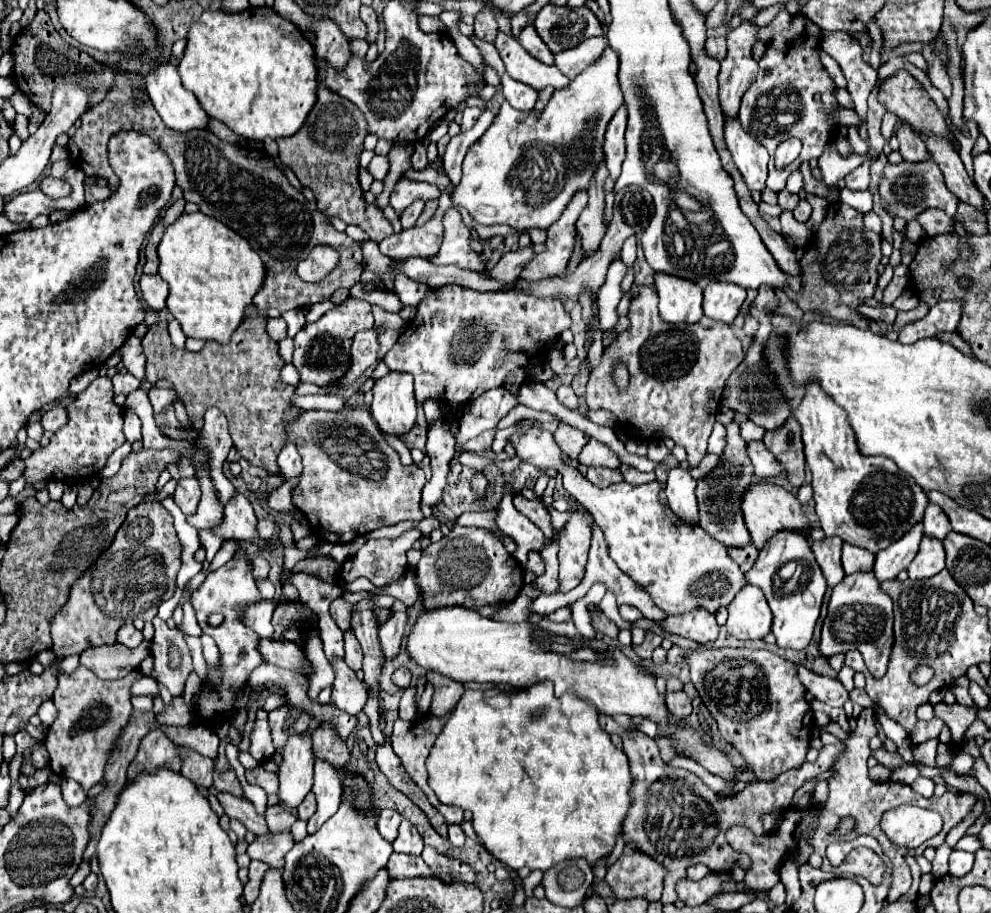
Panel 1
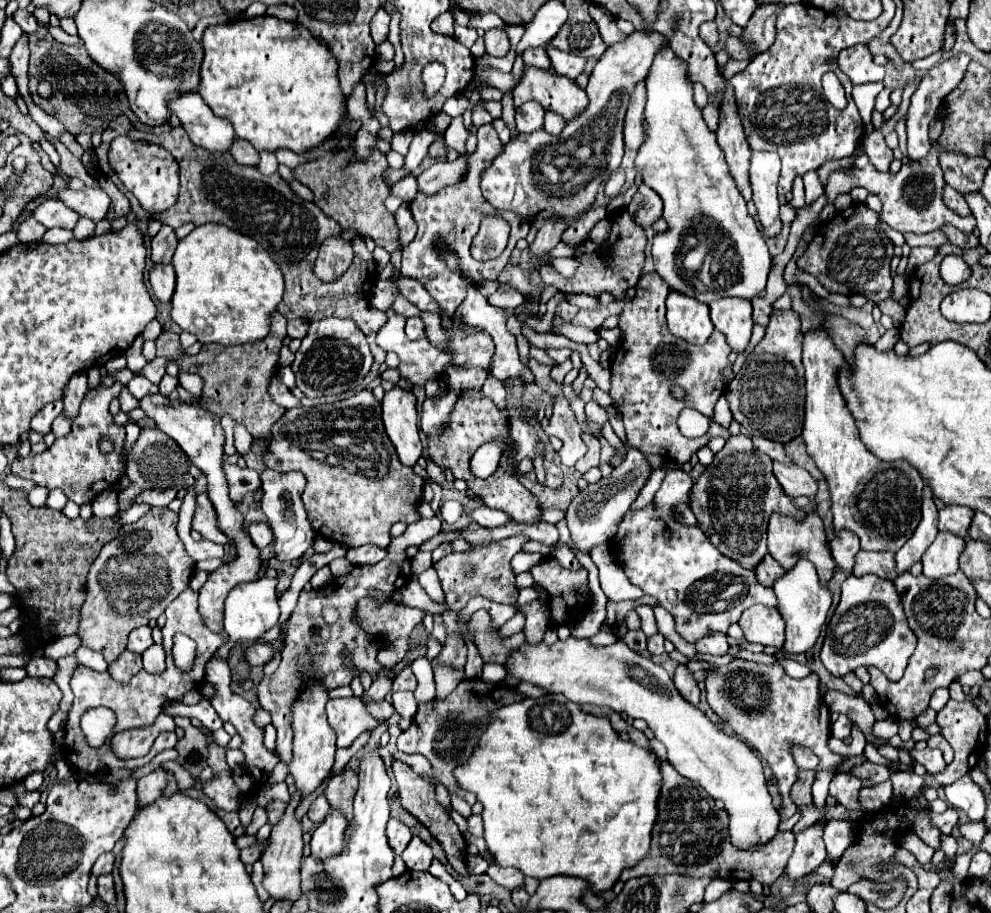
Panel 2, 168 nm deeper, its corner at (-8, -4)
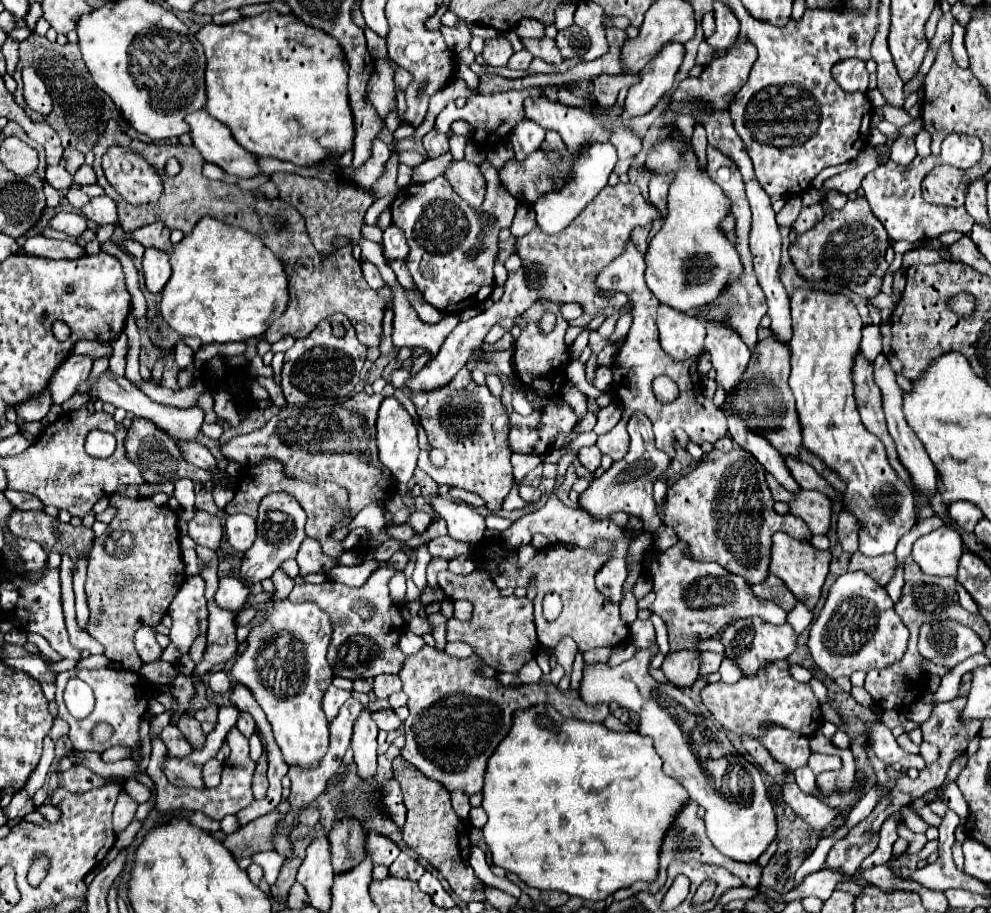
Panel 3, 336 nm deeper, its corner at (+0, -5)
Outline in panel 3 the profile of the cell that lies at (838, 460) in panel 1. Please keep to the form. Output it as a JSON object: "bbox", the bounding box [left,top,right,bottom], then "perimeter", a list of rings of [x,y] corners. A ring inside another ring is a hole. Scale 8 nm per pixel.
{"bbox":[788,288,916,556],"perimeter":[[[796,288],[790,294],[790,308],[792,308],[794,336],[790,340],[792,370],[790,370],[788,384],[796,398],[796,410],[802,422],[804,448],[814,452],[820,460],[824,460],[846,482],[846,492],[842,494],[844,508],[862,522],[860,552],[866,556],[892,554],[898,540],[916,524],[916,510],[914,510],[914,496],[910,488],[904,484],[904,480],[896,476],[896,472],[892,470],[886,458],[884,444],[864,428],[856,408],[852,364],[856,360],[856,352],[860,352],[860,338],[862,338],[864,324],[858,316],[854,302],[844,294],[832,294],[832,292],[814,290],[814,288]]]}

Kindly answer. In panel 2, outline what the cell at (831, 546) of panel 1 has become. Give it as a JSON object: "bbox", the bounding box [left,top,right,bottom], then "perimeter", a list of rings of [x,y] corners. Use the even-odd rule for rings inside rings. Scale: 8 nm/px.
{"bbox":[830,531,860,573],"perimeter":[[[840,531],[830,541],[830,553],[836,563],[836,569],[852,573],[854,555],[860,551],[860,539],[852,531]]]}

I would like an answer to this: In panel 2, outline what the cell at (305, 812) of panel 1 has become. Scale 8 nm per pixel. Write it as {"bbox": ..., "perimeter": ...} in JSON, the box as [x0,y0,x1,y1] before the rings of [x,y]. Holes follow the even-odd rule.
{"bbox":[308,795,330,823],"perimeter":[[[318,795],[318,797],[312,801],[310,809],[308,809],[308,817],[310,817],[314,823],[322,823],[324,817],[326,817],[326,813],[328,813],[328,809],[330,809],[330,803],[326,801],[326,797],[324,797],[324,795]]]}

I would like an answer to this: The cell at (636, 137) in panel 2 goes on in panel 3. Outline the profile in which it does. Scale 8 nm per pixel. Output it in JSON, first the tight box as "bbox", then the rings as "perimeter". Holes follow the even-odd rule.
{"bbox":[622,44,686,120],"perimeter":[[[668,44],[652,58],[652,62],[648,62],[648,66],[638,72],[642,82],[628,90],[622,120],[642,116],[658,104],[664,92],[670,90],[674,74],[684,60],[684,54],[686,48],[682,44]]]}

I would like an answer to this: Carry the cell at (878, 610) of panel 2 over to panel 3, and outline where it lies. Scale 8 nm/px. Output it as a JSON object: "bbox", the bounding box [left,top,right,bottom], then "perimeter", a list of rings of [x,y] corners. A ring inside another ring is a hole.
{"bbox":[810,572,908,680],"perimeter":[[[846,572],[830,588],[826,604],[810,630],[810,652],[816,666],[832,680],[856,670],[886,668],[906,652],[908,628],[894,612],[888,592],[864,572]]]}

